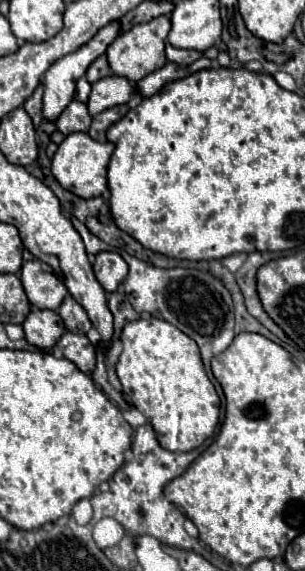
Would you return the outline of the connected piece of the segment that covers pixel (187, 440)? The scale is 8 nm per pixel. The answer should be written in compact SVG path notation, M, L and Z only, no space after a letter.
M159 318L127 322L121 332L123 352L115 364L117 378L133 406L143 412L157 434L157 442L171 452L201 446L219 424L219 396L205 374L197 344L173 324Z

